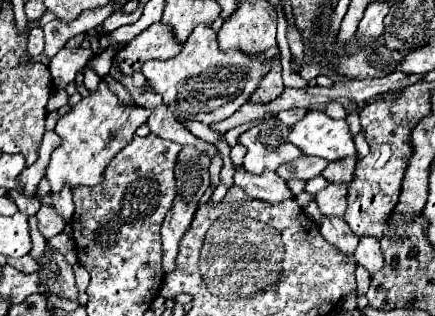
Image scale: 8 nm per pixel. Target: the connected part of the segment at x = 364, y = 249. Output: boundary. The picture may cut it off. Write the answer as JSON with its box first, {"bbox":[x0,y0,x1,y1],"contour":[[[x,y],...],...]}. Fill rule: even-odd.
{"bbox":[354,238,384,274],"contour":[[[360,238],[354,258],[356,258],[356,264],[364,266],[370,274],[380,272],[384,268],[384,254],[382,254],[380,242],[376,238]]]}

